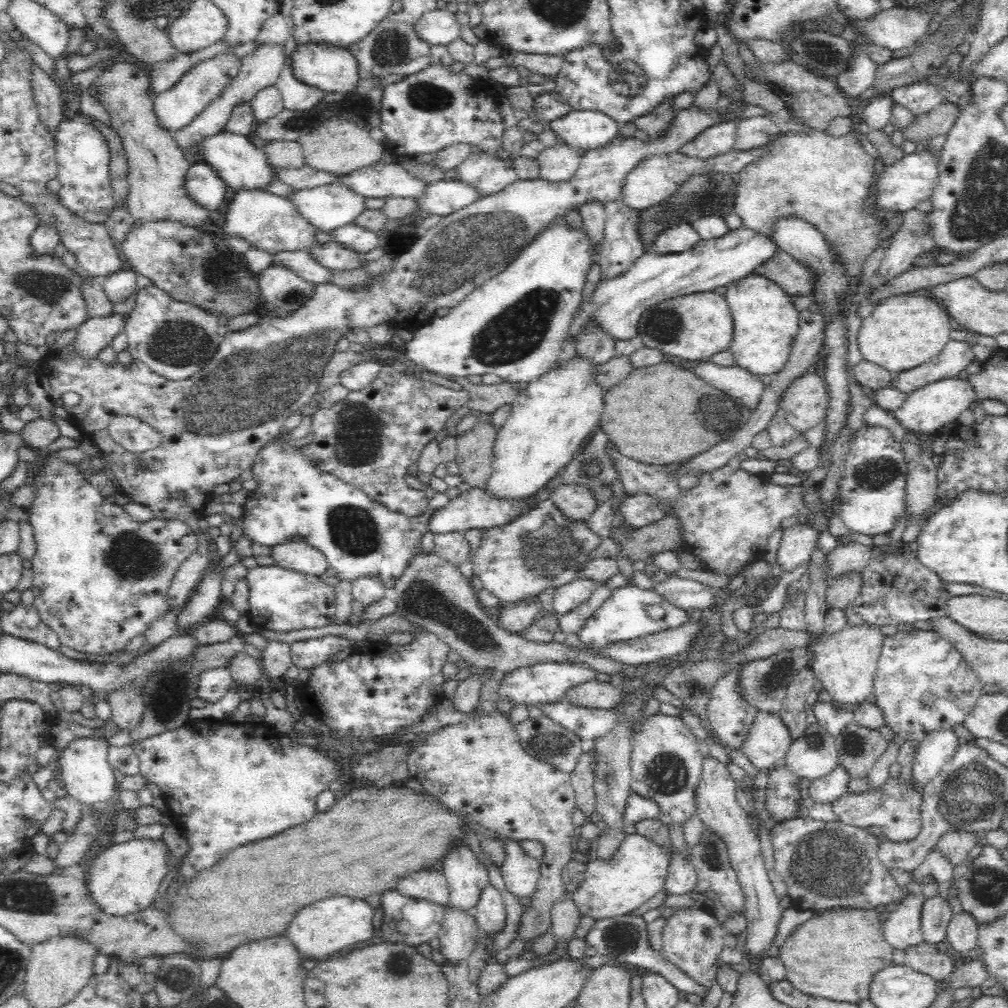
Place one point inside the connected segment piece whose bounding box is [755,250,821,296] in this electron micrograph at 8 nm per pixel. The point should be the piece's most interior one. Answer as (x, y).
(796, 278)

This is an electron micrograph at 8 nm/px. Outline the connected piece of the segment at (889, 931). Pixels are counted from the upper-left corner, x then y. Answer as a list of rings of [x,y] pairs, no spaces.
[[[906,892],[898,902],[897,908],[890,912],[888,919],[883,923],[884,938],[894,950],[906,950],[923,941],[921,916],[927,898],[923,893]]]

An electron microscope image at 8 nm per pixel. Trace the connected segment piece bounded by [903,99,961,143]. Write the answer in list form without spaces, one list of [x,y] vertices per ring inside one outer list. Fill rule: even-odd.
[[[943,100],[932,110],[915,116],[914,122],[903,130],[906,139],[915,141],[932,138],[938,134],[945,135],[954,124],[961,106],[951,100]]]

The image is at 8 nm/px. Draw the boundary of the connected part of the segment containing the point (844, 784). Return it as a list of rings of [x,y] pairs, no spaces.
[[[836,766],[830,774],[811,781],[805,795],[810,796],[814,802],[832,803],[848,792],[848,782],[851,778],[850,772],[844,766]]]

